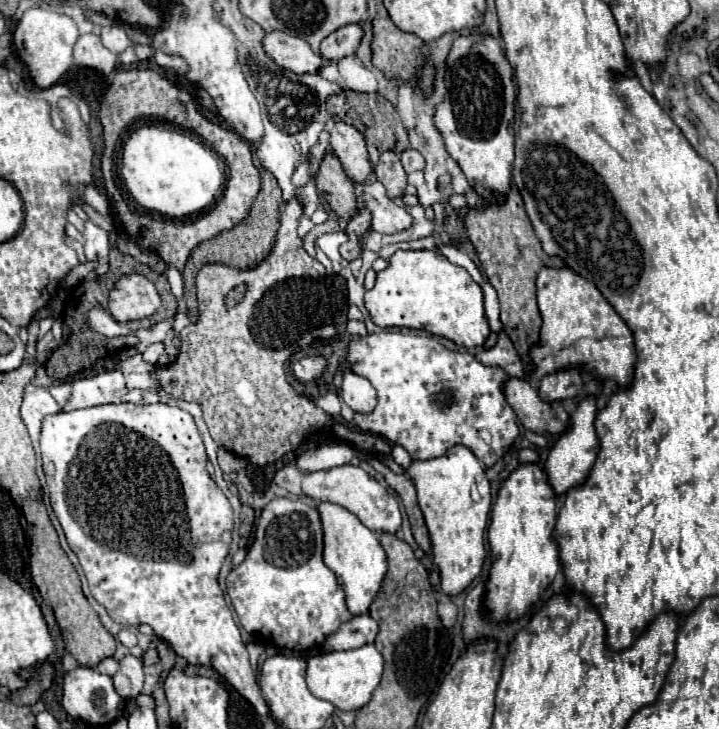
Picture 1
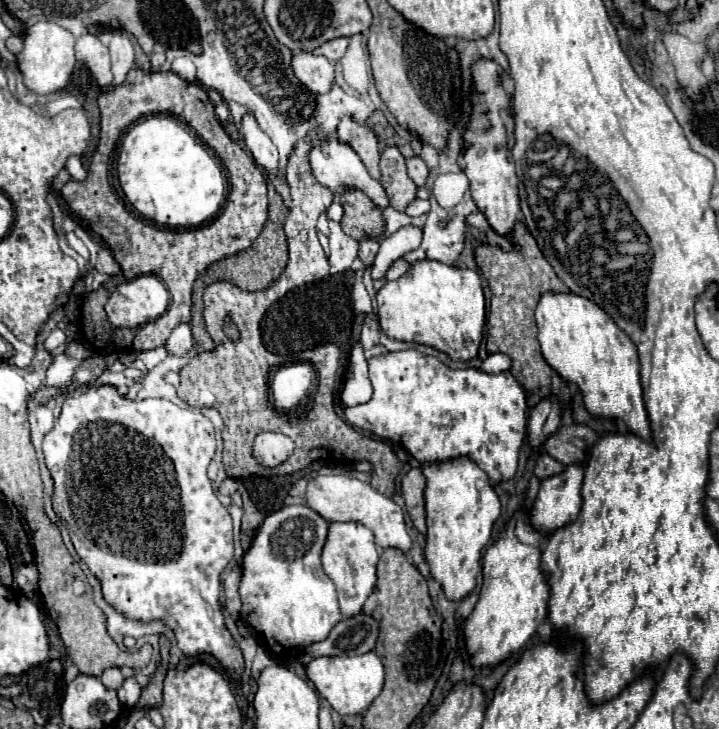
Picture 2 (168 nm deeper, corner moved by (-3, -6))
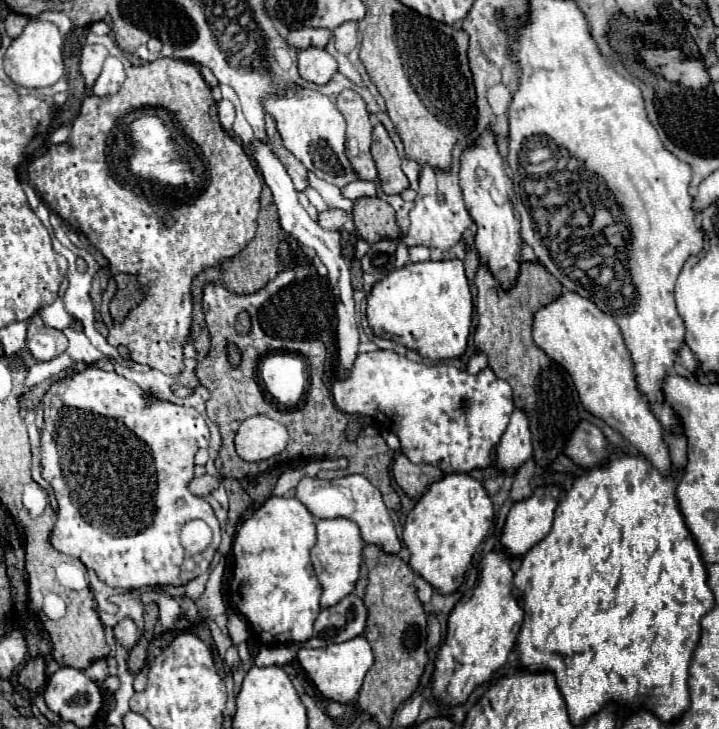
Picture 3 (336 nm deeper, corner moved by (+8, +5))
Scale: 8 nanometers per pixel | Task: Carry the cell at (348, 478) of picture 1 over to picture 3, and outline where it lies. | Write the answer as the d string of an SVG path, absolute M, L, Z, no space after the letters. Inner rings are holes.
M347 475L347 477L331 479L331 481L323 481L317 477L303 477L301 483L297 485L297 499L309 509L309 513L315 519L345 517L345 519L355 521L361 529L363 543L379 545L385 553L401 551L401 541L397 537L389 509L385 507L381 493L363 475Z

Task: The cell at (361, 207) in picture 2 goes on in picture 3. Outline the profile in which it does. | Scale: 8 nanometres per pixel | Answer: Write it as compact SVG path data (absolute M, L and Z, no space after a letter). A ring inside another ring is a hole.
M379 197L355 201L353 221L359 237L369 243L381 239L391 239L391 241L401 239L401 231L395 221L395 209Z

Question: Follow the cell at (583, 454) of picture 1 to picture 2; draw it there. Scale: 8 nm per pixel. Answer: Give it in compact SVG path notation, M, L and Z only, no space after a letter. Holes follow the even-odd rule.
M574 462L568 464L564 472L554 474L550 478L544 478L538 490L538 498L532 506L532 524L536 528L544 528L546 534L560 528L560 524L568 524L568 520L576 520L576 512L580 512L582 504L582 482L584 482L584 464Z

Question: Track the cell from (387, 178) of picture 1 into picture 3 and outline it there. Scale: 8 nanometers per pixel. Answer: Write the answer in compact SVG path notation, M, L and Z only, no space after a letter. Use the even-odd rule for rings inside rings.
M375 123L373 127L371 153L377 163L379 185L383 187L383 191L389 195L399 195L401 191L405 191L409 187L409 181L401 171L401 157L381 123Z

